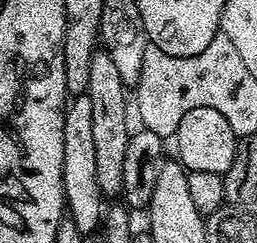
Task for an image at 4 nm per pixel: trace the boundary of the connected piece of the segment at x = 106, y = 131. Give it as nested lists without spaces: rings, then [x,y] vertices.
[[[99,50],[92,54],[88,69],[88,86],[84,95],[92,102],[92,142],[96,145],[96,182],[103,194],[121,193],[124,182],[124,150],[132,125],[126,121],[128,85],[120,78],[120,70],[112,62],[112,54]]]

